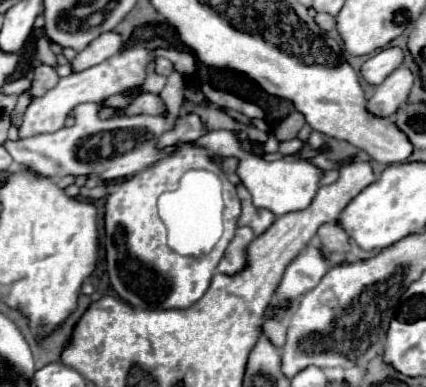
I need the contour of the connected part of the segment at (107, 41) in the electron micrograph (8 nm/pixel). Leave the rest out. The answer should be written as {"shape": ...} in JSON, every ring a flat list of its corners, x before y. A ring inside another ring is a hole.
{"shape":[[105,32,75,56,75,60,71,62,71,72,81,72,85,68,101,64,103,60,115,56,119,50,121,50,121,36,115,32]]}

